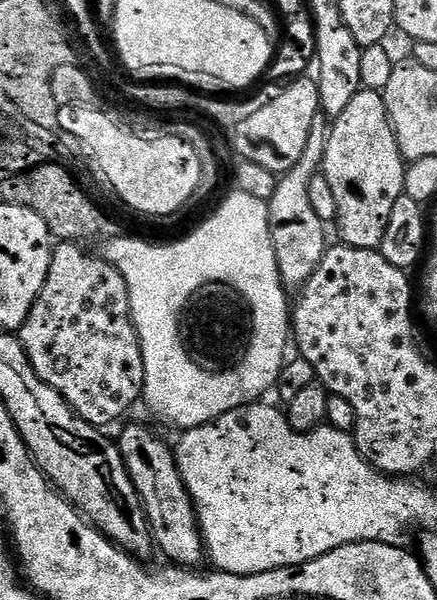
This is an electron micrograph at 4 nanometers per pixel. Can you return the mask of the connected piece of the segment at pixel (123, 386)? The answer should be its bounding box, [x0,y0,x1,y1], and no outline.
[19,242,145,430]

